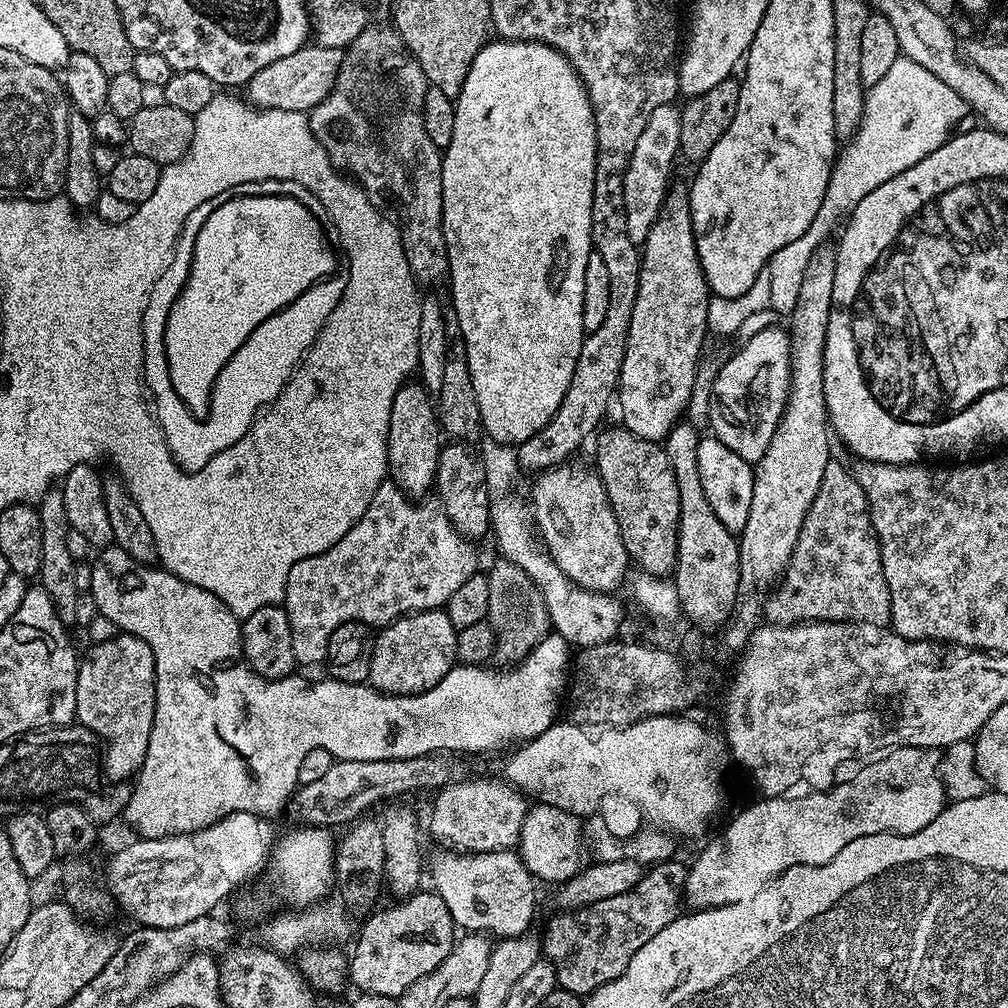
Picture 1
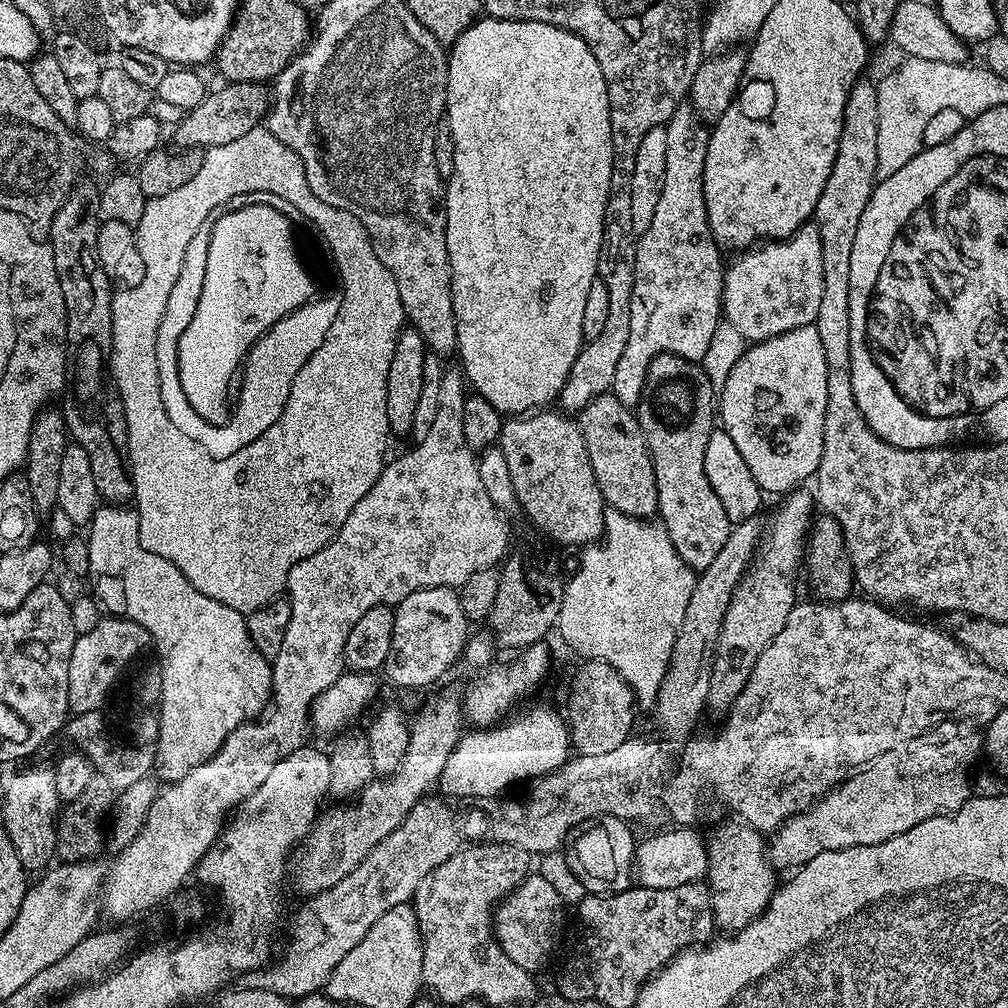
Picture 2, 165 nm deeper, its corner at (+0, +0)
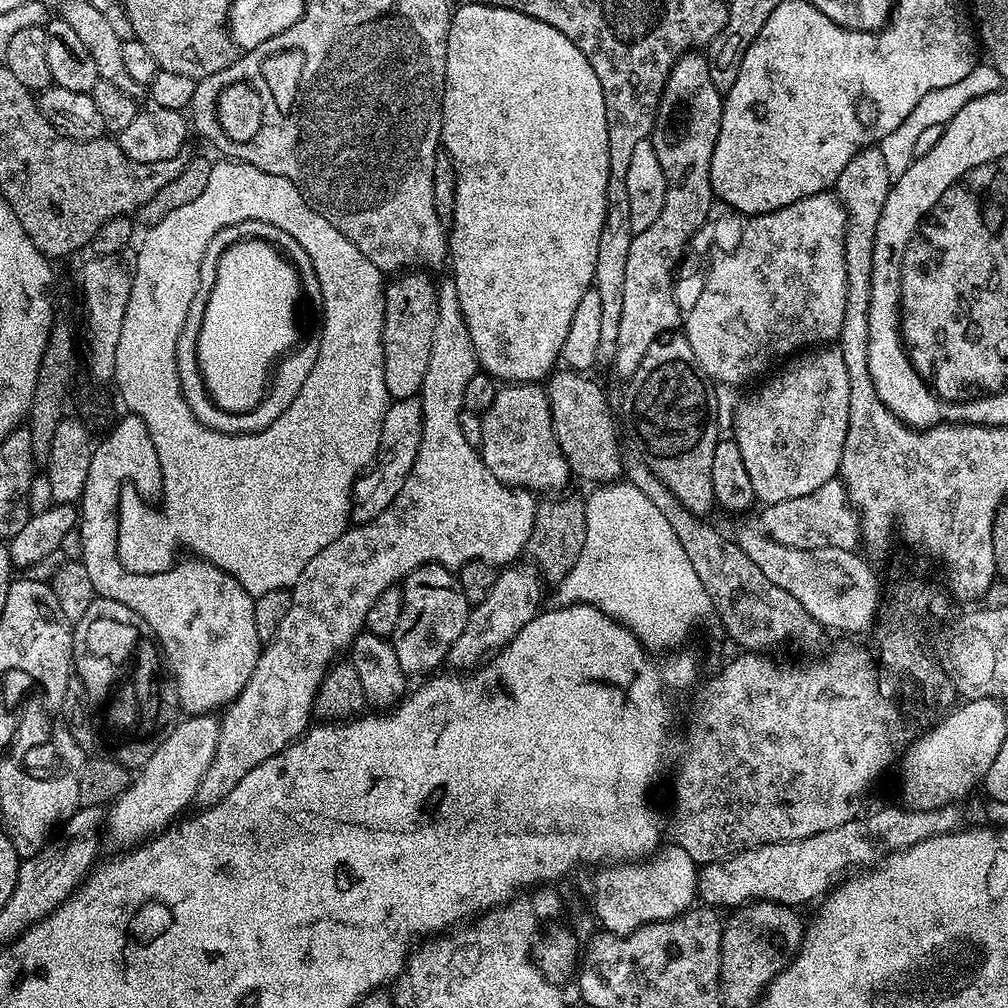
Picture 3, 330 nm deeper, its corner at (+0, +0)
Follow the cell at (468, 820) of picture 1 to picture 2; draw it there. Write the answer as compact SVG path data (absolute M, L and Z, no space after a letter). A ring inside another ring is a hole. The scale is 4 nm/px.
M476 842L471 846L465 846L452 853L451 856L447 856L446 859L438 865L433 872L426 878L422 878L422 882L418 882L418 890L415 896L412 897L410 903L413 908L416 909L416 917L418 918L418 930L420 931L420 937L422 938L422 984L425 989L428 988L433 992L431 995L435 997L437 1001L441 1000L444 1004L452 1004L452 1006L459 1006L463 1000L477 999L488 1004L520 1004L523 1000L531 1001L533 999L532 991L535 990L536 984L534 981L533 973L527 972L522 966L517 966L515 962L510 962L510 958L506 958L506 954L500 949L500 944L496 941L496 934L494 931L494 909L505 896L511 894L512 891L530 875L530 869L528 868L532 864L533 857L526 850L515 846L505 846L503 844L497 844L495 842Z

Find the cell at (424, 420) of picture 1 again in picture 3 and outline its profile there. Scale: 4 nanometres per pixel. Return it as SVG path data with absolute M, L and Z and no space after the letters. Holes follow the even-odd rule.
M408 270L387 281L384 290L384 373L386 390L392 400L401 400L417 395L426 378L426 366L430 366L430 346L434 342L434 322L438 322L437 285L432 284L431 275L420 270Z

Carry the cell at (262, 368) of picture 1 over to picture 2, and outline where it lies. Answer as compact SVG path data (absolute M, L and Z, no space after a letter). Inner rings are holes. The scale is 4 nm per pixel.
M326 300L318 306L308 306L294 314L290 320L282 322L274 330L258 332L248 346L242 350L242 356L236 360L230 370L224 406L226 414L222 422L206 422L206 418L198 418L198 407L186 394L182 394L182 382L178 378L178 358L174 358L174 342L170 342L170 350L155 350L160 360L160 377L158 388L164 388L164 404L168 404L170 422L176 420L175 428L184 428L188 436L196 436L198 446L208 444L212 448L214 460L228 460L230 454L242 452L244 442L254 438L260 430L264 430L280 412L288 384L296 376L296 372L304 372L308 364L312 364L312 356L328 344L328 332L332 332L332 324L336 324L336 316L340 315L342 300Z

